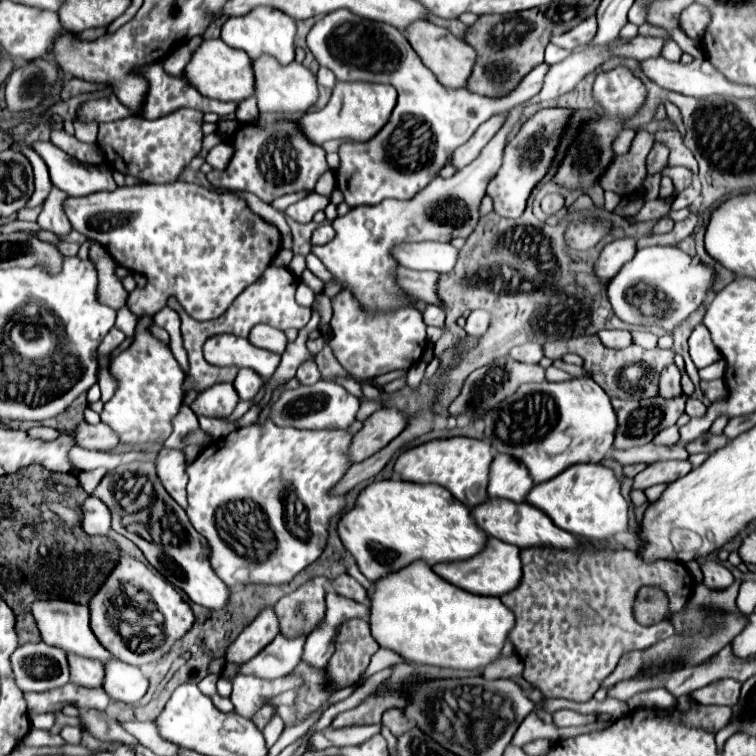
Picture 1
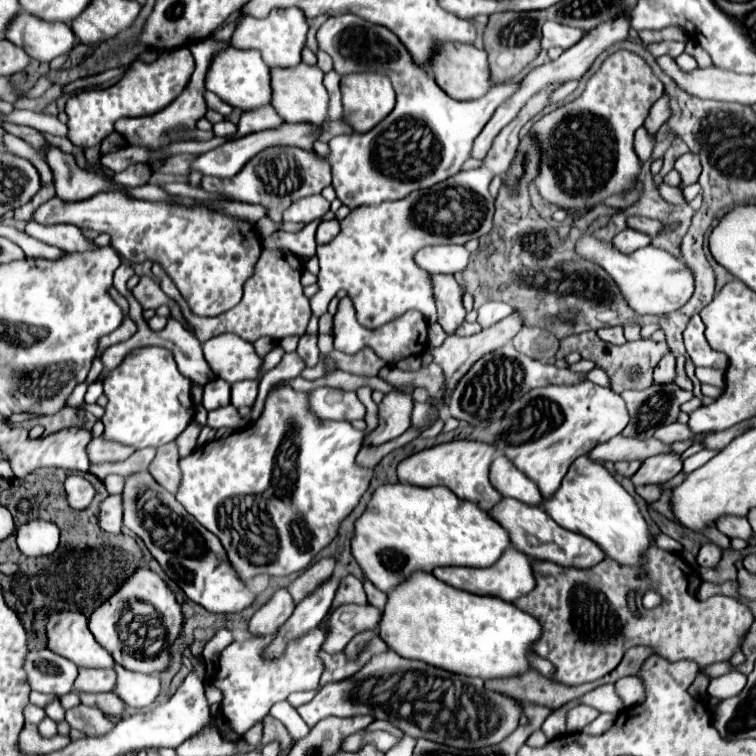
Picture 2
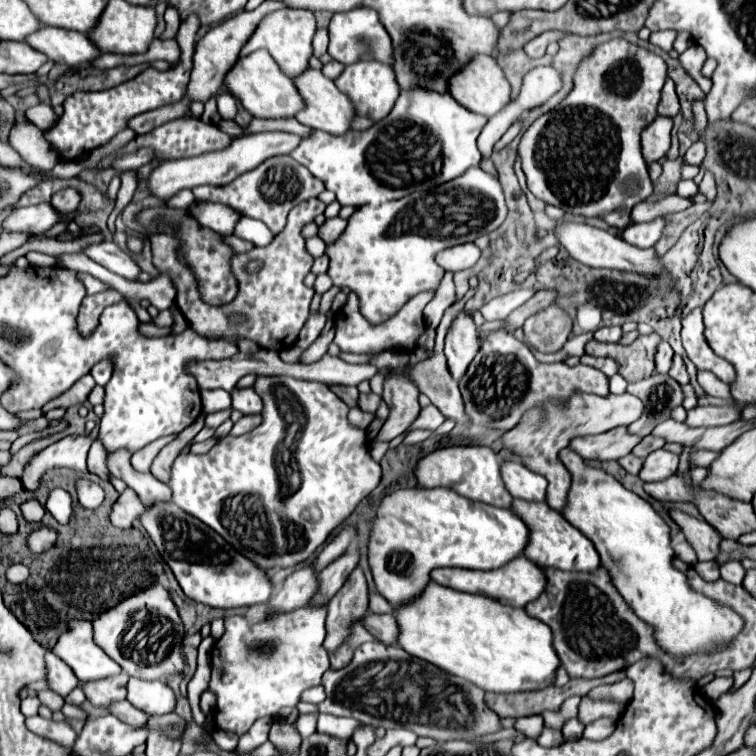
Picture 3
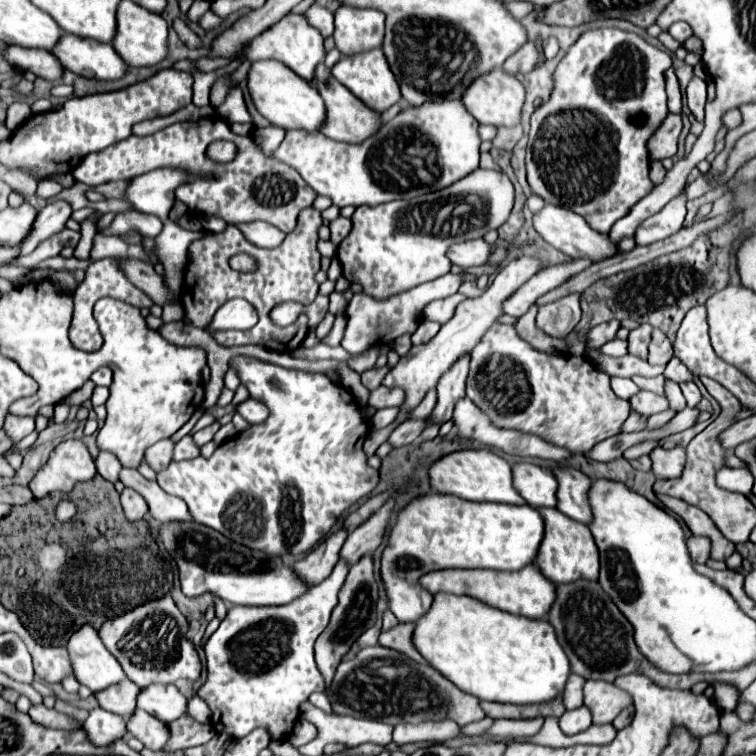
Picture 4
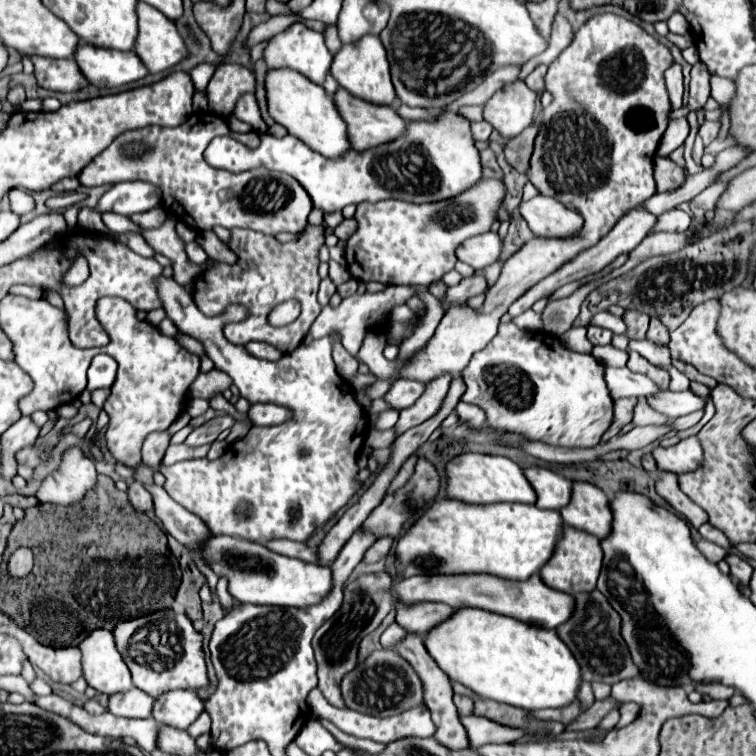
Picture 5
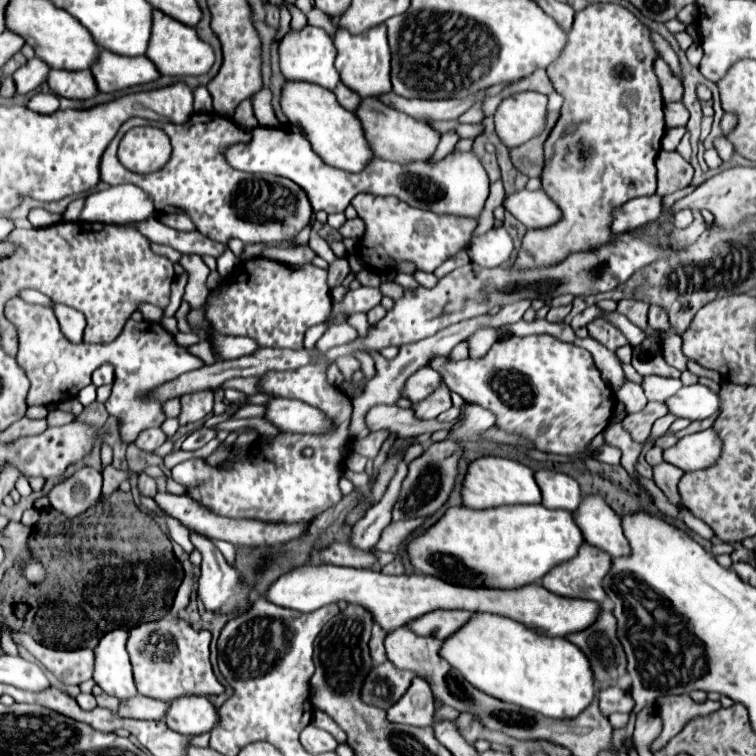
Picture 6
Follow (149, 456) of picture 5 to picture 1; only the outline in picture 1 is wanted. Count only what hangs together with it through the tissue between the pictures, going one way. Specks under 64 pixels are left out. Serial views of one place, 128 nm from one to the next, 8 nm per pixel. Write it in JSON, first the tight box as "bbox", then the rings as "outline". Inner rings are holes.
{"bbox":[156,448,186,508],"outline":[[[162,448],[156,456],[156,474],[162,482],[162,486],[168,490],[168,494],[186,508],[186,458],[180,450]]]}

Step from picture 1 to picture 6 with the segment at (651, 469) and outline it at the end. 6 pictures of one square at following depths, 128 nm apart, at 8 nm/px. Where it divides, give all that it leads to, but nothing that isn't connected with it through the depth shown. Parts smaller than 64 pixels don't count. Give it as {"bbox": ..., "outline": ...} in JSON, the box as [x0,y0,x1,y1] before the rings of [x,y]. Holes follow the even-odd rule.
{"bbox":[664,428,724,472],"outline":[[[708,428],[680,438],[676,446],[664,450],[664,460],[682,468],[684,472],[704,470],[716,464],[722,450],[724,450],[722,438],[714,428]]]}

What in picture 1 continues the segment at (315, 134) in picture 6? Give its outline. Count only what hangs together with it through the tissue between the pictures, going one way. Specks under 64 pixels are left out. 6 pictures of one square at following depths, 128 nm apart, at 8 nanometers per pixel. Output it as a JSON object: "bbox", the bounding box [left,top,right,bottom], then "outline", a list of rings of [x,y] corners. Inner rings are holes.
{"bbox":[184,40,256,104],"outline":[[[204,40],[202,46],[194,52],[184,72],[188,72],[188,80],[192,80],[192,84],[196,84],[196,88],[200,88],[204,96],[220,100],[220,102],[240,104],[242,100],[256,94],[252,58],[244,50],[230,48],[222,40]]]}

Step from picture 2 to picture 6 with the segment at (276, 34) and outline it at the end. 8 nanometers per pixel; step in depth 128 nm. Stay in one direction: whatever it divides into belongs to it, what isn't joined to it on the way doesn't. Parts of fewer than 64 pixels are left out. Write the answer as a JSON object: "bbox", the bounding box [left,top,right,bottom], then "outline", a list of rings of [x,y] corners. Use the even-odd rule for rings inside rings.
{"bbox":[280,26,340,90],"outline":[[[306,26],[300,32],[288,32],[280,42],[280,68],[286,80],[290,82],[310,82],[326,90],[334,90],[340,82],[340,74],[334,68],[334,58],[336,48],[332,44],[330,34],[316,26]]]}

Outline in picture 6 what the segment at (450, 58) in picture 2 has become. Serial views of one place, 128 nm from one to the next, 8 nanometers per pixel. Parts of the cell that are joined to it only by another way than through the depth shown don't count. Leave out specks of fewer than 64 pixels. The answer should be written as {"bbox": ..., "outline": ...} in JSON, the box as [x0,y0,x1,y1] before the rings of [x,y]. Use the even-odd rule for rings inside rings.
{"bbox":[494,92,548,148],"outline":[[[520,92],[502,100],[494,114],[496,134],[508,148],[522,146],[540,136],[546,126],[546,106],[548,96],[540,92]]]}

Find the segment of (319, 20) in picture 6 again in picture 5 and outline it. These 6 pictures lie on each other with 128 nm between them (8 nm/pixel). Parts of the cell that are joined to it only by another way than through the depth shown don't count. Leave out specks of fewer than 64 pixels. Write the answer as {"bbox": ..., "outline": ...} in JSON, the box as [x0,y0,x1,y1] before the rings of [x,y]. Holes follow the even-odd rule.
{"bbox":[324,25,342,52],"outline":[[[328,25],[324,28],[324,39],[325,44],[330,48],[330,52],[338,52],[340,50],[340,46],[342,46],[342,42],[340,42],[340,38],[338,36],[338,30],[335,25]]]}

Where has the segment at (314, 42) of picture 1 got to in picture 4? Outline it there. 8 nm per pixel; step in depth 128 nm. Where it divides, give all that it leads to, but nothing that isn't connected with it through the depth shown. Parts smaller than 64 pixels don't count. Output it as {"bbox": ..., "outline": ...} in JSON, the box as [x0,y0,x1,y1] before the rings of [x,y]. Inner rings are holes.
{"bbox":[272,6,480,208],"outline":[[[340,6],[336,10],[336,48],[348,56],[352,52],[364,52],[376,48],[384,38],[384,14],[374,8]],[[440,100],[436,104],[424,104],[424,108],[408,106],[396,118],[386,122],[384,128],[364,144],[340,144],[326,138],[324,134],[308,136],[308,132],[286,132],[284,142],[278,146],[278,150],[272,152],[272,158],[292,166],[318,196],[330,198],[338,208],[348,204],[378,206],[390,200],[410,200],[428,192],[444,190],[474,172],[480,158],[478,126],[480,124],[476,118],[460,100]]]}

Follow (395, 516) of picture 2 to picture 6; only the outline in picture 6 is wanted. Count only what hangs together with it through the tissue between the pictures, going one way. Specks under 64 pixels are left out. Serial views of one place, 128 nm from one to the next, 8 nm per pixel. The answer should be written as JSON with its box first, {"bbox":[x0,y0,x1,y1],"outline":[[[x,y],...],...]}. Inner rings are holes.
{"bbox":[408,504,584,640],"outline":[[[542,504],[500,506],[492,510],[470,510],[466,506],[458,506],[448,508],[446,514],[434,526],[430,526],[426,534],[412,540],[408,552],[414,568],[422,574],[430,574],[468,588],[514,590],[540,582],[552,568],[572,560],[582,544],[584,536],[572,518],[572,512],[568,510],[548,510]],[[450,610],[430,612],[428,616],[420,616],[420,620],[414,620],[410,628],[418,636],[434,636],[446,640],[448,636],[458,632],[472,616],[474,612],[450,612]]]}

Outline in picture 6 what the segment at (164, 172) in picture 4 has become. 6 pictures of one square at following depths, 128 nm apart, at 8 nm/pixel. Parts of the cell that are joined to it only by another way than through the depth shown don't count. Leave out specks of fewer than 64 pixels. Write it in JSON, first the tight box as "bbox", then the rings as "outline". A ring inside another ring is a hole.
{"bbox":[80,184,148,222],"outline":[[[120,184],[116,188],[106,188],[94,192],[86,198],[80,220],[84,222],[130,222],[132,204],[148,204],[148,196],[132,184]]]}

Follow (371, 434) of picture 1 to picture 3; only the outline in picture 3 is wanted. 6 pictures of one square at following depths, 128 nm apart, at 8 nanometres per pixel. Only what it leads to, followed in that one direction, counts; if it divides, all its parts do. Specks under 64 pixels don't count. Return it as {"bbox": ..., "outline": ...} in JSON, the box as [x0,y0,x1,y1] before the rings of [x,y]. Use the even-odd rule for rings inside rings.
{"bbox":[376,348,434,442],"outline":[[[416,348],[410,352],[410,360],[404,366],[404,372],[392,374],[384,380],[382,398],[390,408],[390,416],[376,436],[378,442],[390,442],[392,438],[406,432],[410,428],[410,424],[418,418],[420,390],[418,390],[416,382],[408,376],[408,370],[412,370],[416,364],[420,364],[432,356],[434,356],[434,352],[424,352],[424,348]]]}

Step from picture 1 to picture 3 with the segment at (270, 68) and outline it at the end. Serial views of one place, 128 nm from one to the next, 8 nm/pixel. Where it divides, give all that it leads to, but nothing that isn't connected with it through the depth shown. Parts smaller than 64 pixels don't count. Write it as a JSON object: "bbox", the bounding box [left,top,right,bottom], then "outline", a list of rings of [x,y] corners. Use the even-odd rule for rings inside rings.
{"bbox":[294,68,356,134],"outline":[[[308,68],[308,72],[304,72],[304,76],[298,76],[294,78],[294,84],[296,88],[300,90],[300,94],[304,94],[304,102],[308,104],[308,108],[304,108],[304,112],[300,112],[298,122],[310,126],[310,128],[318,128],[318,130],[324,130],[328,134],[346,134],[350,128],[352,128],[352,120],[356,118],[356,110],[350,102],[350,98],[336,88],[334,80],[326,78],[320,70],[312,70]]]}

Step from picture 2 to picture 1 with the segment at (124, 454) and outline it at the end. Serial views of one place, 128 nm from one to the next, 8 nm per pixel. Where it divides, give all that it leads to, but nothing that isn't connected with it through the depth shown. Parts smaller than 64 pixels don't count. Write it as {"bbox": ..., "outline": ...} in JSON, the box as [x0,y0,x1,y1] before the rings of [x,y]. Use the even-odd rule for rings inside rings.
{"bbox":[76,422,120,452],"outline":[[[88,422],[78,424],[76,438],[78,438],[76,440],[78,446],[82,446],[86,450],[98,450],[98,452],[114,450],[120,444],[118,436],[104,422],[100,422],[98,426],[90,426]]]}

